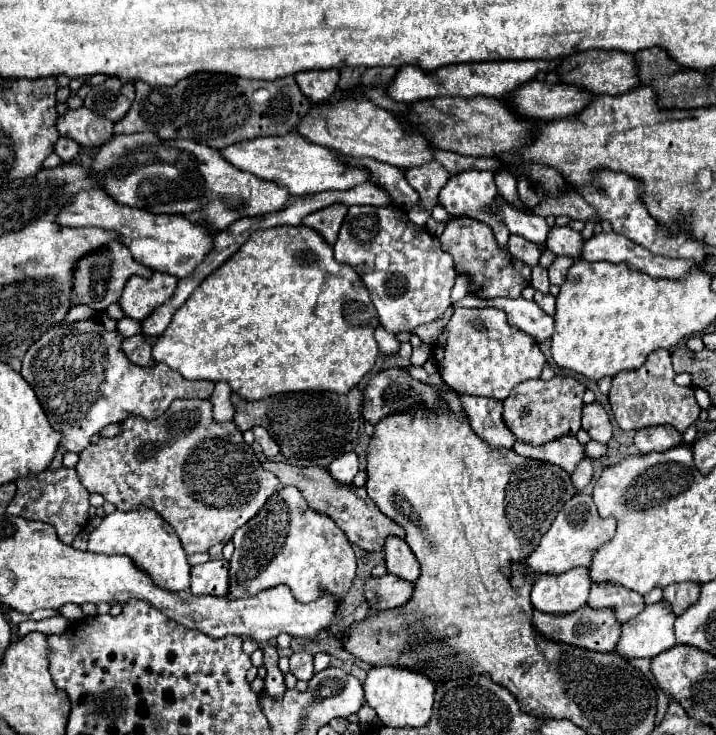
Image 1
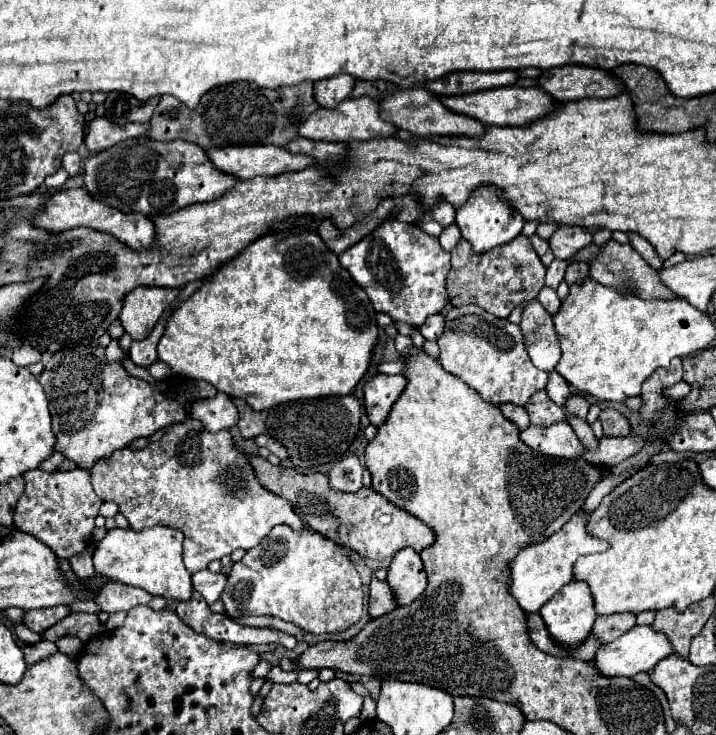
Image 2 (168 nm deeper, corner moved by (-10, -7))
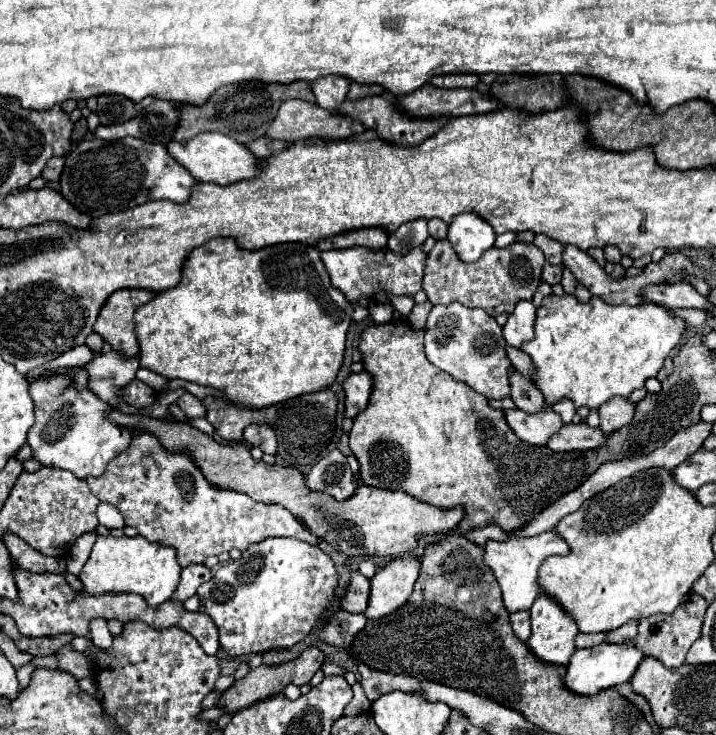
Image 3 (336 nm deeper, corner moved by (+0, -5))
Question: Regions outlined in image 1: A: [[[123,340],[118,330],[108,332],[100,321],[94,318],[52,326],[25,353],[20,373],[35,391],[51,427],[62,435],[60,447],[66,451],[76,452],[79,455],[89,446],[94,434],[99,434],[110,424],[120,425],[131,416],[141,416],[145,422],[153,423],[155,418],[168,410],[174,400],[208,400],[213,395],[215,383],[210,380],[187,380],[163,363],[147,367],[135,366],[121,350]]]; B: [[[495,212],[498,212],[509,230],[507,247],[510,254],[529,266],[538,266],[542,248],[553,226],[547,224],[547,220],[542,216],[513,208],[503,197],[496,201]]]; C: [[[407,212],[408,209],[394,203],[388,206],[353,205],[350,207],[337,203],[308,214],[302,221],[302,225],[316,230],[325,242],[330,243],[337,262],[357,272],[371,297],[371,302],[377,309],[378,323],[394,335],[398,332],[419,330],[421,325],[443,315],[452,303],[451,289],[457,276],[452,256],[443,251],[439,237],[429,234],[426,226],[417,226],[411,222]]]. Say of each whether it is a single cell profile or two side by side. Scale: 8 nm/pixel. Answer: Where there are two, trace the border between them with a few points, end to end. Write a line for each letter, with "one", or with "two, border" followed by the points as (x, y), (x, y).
A: one
B: two, border (510, 234), (517, 233), (542, 247)
C: two, border (348, 207), (340, 227), (333, 246)

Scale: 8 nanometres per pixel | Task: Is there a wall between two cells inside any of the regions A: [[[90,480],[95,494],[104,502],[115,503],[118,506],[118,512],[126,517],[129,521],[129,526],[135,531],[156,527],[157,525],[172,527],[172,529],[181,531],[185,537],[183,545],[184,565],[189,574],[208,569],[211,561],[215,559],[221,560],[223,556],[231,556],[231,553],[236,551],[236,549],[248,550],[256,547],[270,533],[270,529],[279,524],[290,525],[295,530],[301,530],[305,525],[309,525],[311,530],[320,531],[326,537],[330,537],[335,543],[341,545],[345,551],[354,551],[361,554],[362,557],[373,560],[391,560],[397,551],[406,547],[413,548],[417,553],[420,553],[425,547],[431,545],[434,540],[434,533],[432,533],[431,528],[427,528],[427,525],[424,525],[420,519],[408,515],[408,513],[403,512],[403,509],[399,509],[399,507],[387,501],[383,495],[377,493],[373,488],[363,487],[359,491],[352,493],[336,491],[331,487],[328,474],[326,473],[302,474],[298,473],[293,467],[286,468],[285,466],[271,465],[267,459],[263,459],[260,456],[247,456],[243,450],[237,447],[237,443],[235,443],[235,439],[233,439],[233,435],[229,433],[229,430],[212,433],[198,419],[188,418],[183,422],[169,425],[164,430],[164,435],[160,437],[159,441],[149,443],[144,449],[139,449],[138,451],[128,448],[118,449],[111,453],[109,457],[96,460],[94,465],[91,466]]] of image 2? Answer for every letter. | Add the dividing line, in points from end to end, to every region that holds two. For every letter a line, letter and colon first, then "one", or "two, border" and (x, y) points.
A: two, border (248, 456), (247, 458), (258, 480), (264, 486), (285, 498), (305, 524)

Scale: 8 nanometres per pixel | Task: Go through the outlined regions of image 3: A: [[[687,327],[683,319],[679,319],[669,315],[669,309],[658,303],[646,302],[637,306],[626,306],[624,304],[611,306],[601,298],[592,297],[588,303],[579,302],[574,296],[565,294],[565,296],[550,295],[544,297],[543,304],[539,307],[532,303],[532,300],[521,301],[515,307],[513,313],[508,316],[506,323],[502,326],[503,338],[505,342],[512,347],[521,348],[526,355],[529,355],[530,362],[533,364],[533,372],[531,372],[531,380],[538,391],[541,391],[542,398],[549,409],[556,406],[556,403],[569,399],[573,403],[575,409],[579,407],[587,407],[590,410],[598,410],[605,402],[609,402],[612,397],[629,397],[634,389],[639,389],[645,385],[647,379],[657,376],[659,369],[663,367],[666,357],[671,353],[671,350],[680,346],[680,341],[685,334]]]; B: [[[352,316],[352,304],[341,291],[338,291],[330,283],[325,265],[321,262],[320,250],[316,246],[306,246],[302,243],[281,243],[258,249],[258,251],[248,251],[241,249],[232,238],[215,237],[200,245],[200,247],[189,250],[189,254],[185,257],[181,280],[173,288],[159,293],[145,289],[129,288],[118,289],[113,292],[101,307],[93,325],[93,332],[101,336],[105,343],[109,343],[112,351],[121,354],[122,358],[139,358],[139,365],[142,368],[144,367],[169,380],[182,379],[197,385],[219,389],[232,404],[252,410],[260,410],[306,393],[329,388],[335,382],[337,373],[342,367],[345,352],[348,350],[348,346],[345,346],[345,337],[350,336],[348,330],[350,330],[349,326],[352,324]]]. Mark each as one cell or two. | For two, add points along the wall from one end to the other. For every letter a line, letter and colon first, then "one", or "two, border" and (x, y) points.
A: two, border (538, 307), (533, 338), (524, 342), (521, 347)
B: two, border (157, 294), (141, 304), (132, 315), (134, 337), (138, 343), (138, 357)

